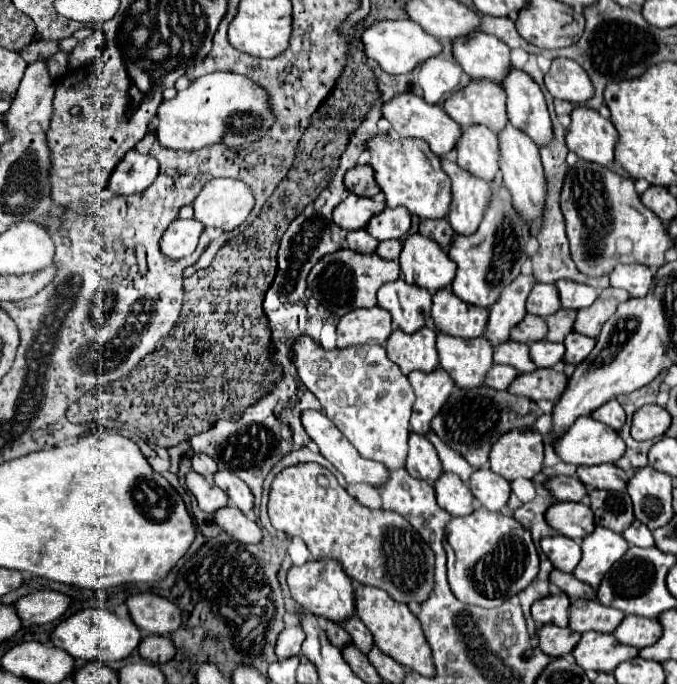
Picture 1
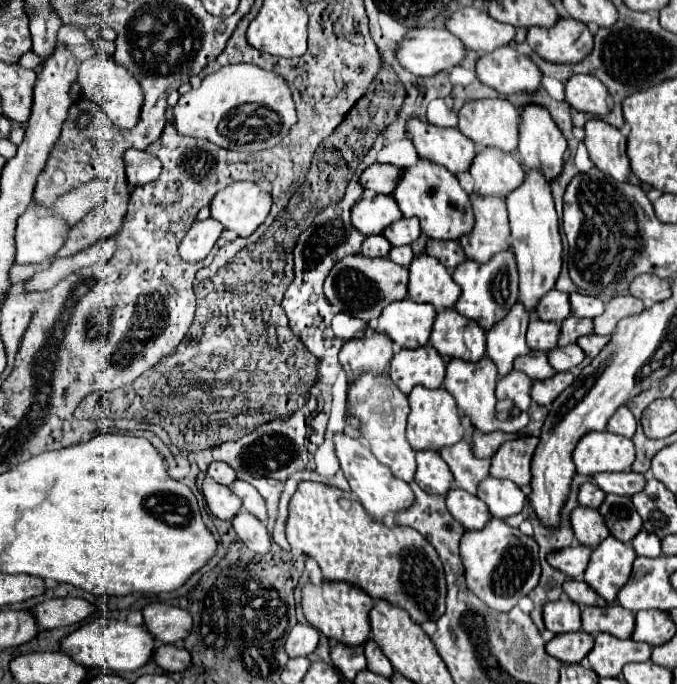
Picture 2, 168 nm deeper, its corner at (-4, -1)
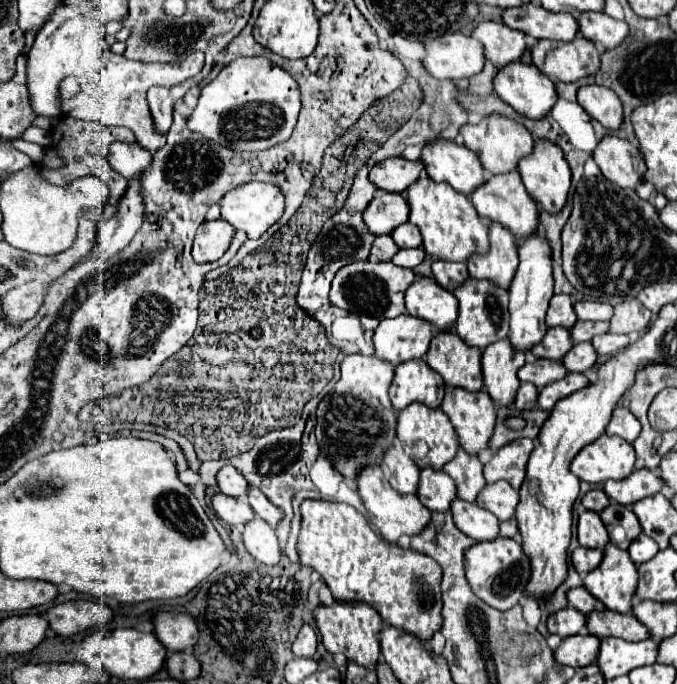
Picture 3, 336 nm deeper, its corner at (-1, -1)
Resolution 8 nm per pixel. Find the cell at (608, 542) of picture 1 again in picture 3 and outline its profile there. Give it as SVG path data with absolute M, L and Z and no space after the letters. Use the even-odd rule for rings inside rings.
M607 543L601 565L583 579L583 585L595 599L603 601L607 609L629 613L633 591L637 587L637 567L627 551Z

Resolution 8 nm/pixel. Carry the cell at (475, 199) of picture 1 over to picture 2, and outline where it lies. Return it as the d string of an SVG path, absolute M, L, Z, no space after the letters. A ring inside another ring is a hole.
M470 195L474 203L476 227L472 235L460 239L460 245L468 259L476 263L488 263L496 253L510 249L510 225L504 199L480 199Z

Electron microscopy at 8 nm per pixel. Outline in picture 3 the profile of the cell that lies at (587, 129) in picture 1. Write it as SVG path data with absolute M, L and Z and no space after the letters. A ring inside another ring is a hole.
M605 135L593 149L593 159L603 177L617 183L623 189L635 189L645 173L641 153L615 135Z

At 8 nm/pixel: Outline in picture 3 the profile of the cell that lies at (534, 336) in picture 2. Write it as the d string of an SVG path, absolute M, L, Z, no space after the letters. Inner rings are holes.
M549 327L549 331L545 333L545 339L541 343L537 343L537 347L533 347L533 355L535 357L545 357L545 359L563 359L563 355L573 347L569 329L565 327Z

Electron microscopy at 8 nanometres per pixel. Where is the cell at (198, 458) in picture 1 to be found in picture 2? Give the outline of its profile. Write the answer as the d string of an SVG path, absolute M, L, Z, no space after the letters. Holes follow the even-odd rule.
M214 461L214 463L210 465L210 469L208 469L208 477L212 477L212 479L214 479L216 483L220 483L220 485L230 487L230 485L236 481L236 471L234 471L230 465L226 465L226 463Z

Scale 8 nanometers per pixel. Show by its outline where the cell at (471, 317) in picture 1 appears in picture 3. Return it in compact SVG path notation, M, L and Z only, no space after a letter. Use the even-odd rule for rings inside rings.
M439 331L433 337L425 361L443 377L447 385L469 391L479 391L483 387L481 349L465 347L453 331Z

